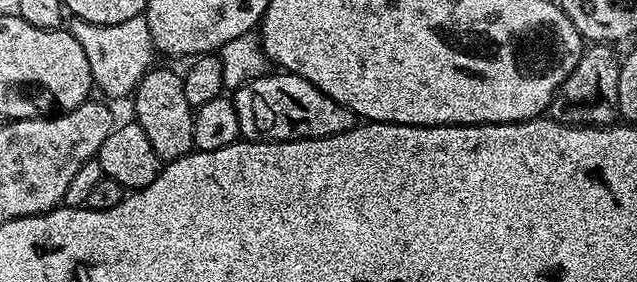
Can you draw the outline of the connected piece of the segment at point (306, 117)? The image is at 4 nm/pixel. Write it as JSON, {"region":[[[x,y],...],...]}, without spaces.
{"region":[[[271,70],[265,76],[255,76],[234,89],[233,99],[239,134],[247,142],[329,138],[333,134],[345,134],[345,130],[354,128],[357,123],[351,109],[341,106],[341,102],[333,102],[329,94],[317,90],[317,86],[305,78],[282,70]]]}

